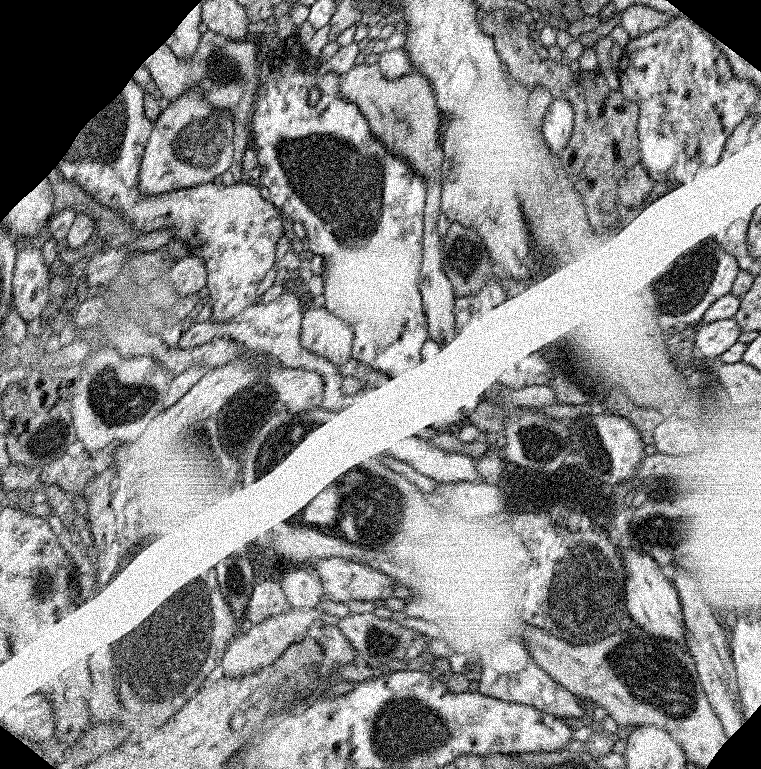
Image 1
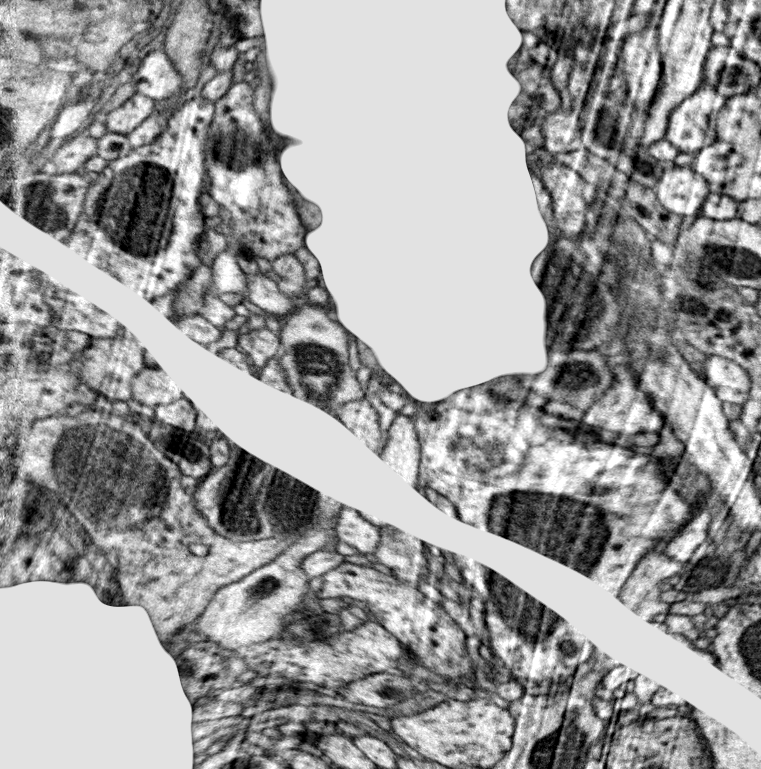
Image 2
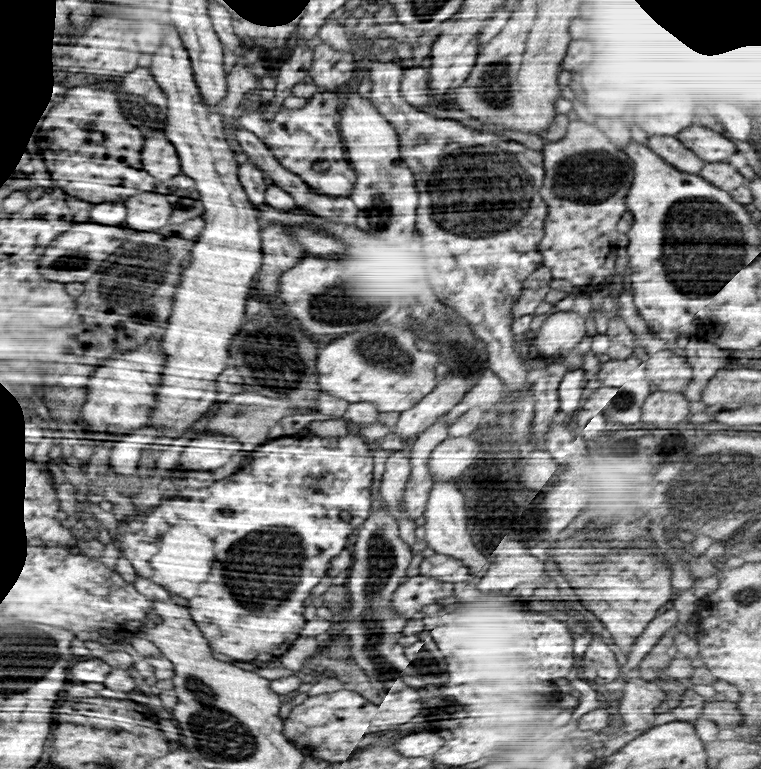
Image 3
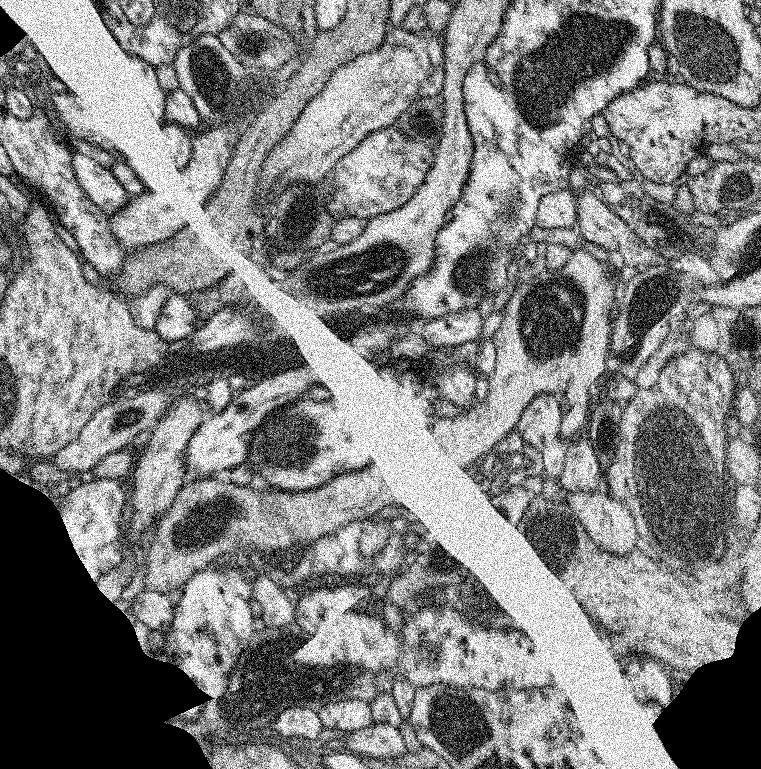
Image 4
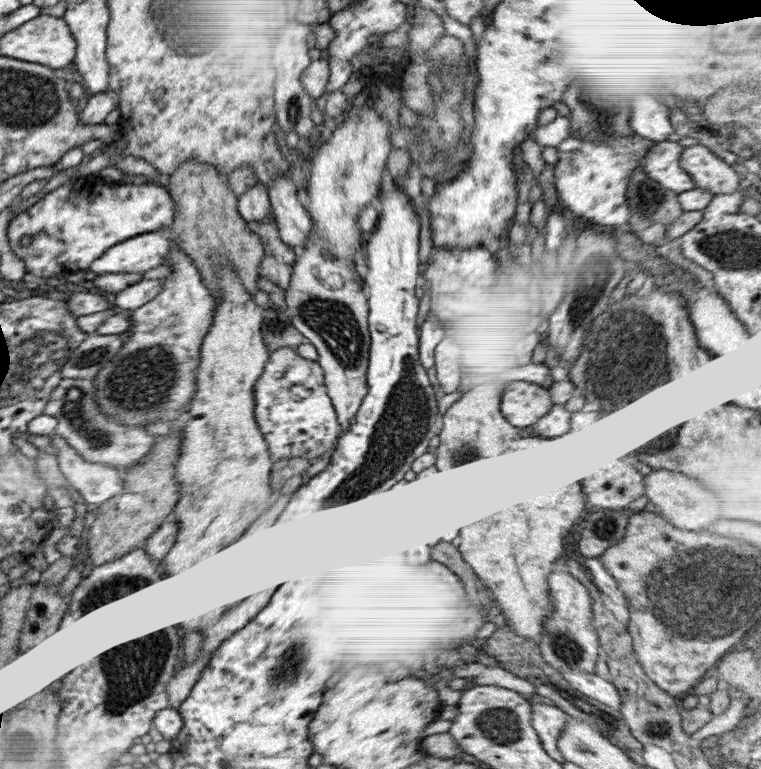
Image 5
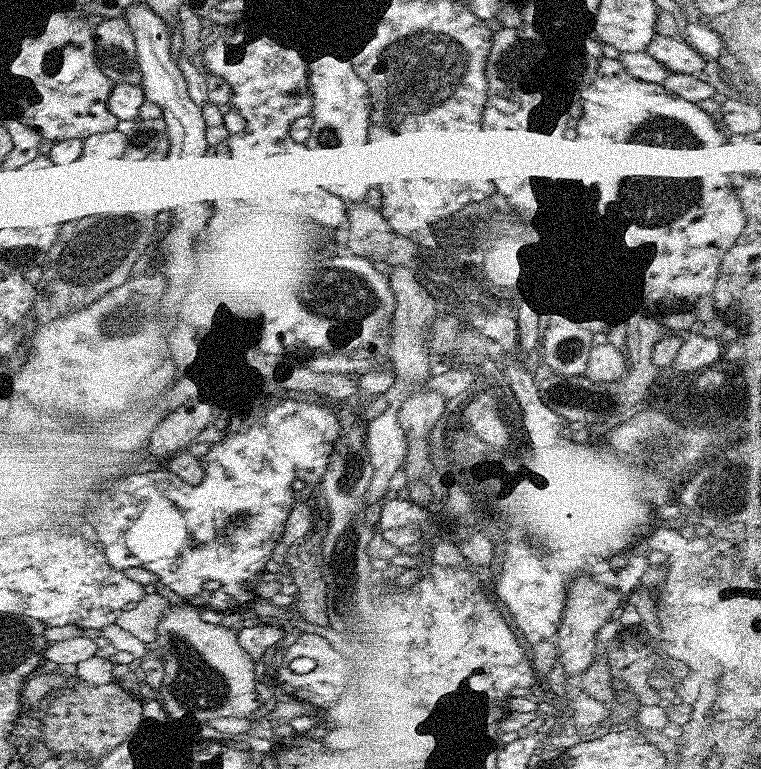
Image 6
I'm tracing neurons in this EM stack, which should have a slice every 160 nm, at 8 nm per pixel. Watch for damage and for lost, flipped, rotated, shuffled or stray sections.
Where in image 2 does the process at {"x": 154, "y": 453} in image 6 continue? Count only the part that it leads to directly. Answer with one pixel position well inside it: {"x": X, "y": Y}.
{"x": 622, "y": 410}

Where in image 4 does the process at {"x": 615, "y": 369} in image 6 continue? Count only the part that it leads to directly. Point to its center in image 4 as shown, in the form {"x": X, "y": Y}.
{"x": 580, "y": 465}

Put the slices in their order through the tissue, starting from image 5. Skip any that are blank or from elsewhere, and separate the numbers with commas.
5, 4, 1, 2, 3, 6

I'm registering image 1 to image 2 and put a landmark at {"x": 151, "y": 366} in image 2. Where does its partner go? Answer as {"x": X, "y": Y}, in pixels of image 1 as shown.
{"x": 292, "y": 649}

